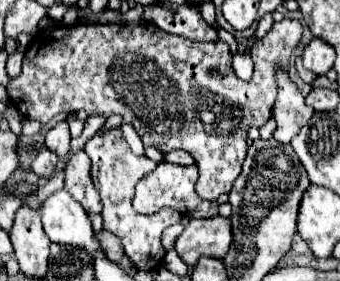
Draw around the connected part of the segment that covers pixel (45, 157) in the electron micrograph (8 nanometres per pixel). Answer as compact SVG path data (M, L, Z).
M41 146L37 150L37 158L33 160L31 164L31 170L37 174L37 176L51 176L53 170L55 170L55 164L57 164L57 154L51 152L47 146Z

